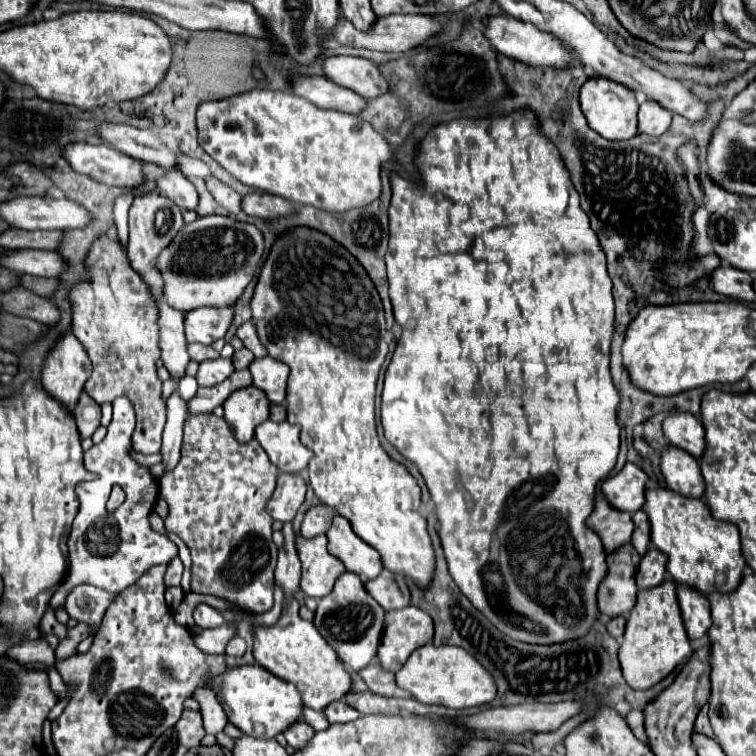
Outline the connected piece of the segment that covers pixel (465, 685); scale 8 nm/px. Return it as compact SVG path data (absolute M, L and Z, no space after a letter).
M426 644L414 650L400 672L396 672L396 684L422 704L440 704L454 710L482 706L492 702L496 696L496 682L492 680L492 676L484 672L484 666L480 662L476 664L476 658L468 656L464 648L456 646Z

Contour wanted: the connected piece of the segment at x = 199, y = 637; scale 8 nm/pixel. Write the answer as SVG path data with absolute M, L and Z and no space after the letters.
M222 624L218 628L194 628L192 636L196 646L208 654L224 654L228 640L236 634L232 624Z

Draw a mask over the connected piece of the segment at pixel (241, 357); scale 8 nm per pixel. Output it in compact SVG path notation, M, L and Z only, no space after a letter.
M246 348L234 352L234 356L232 356L232 362L234 362L234 368L236 368L236 370L244 370L244 368L248 368L252 360L254 360L254 354L252 354L250 350L246 350Z

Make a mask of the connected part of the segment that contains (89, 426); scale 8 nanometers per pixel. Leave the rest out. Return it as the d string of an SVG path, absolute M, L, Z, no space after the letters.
M82 392L80 400L76 402L76 408L74 408L74 418L78 424L80 436L88 438L100 426L100 406L86 392Z

